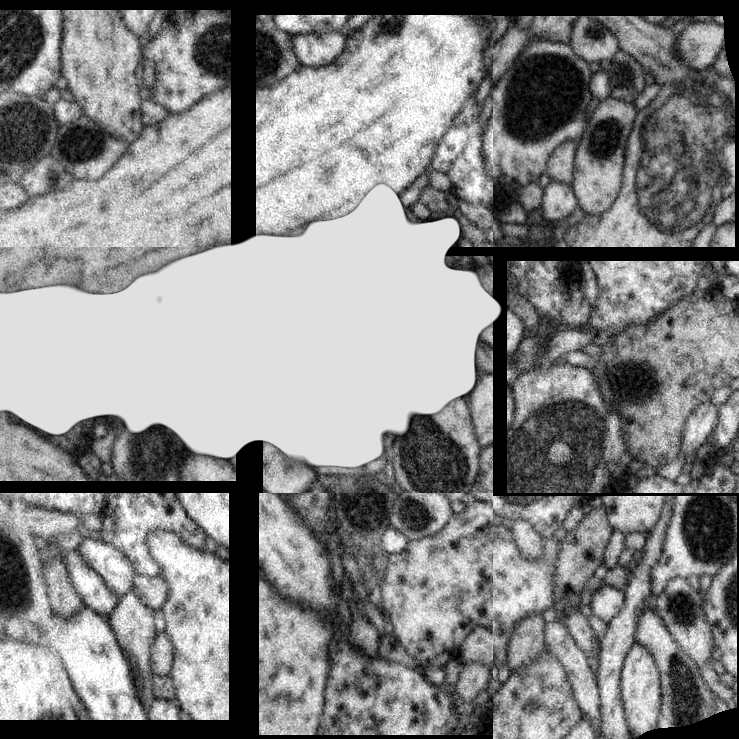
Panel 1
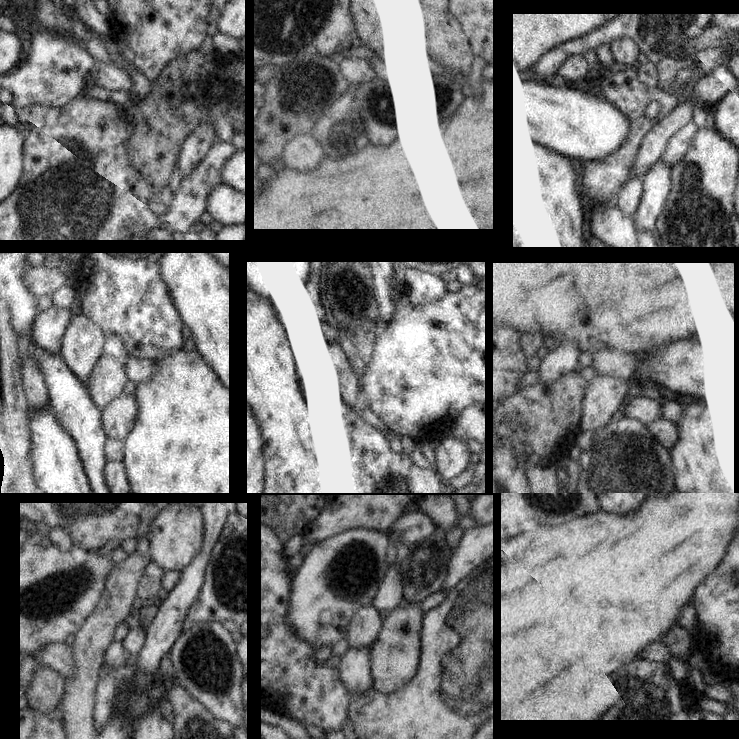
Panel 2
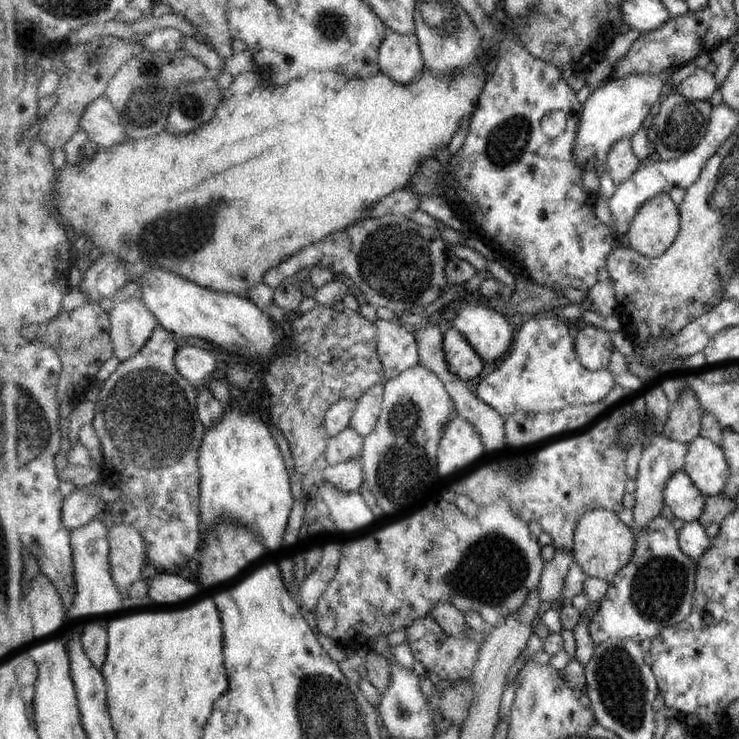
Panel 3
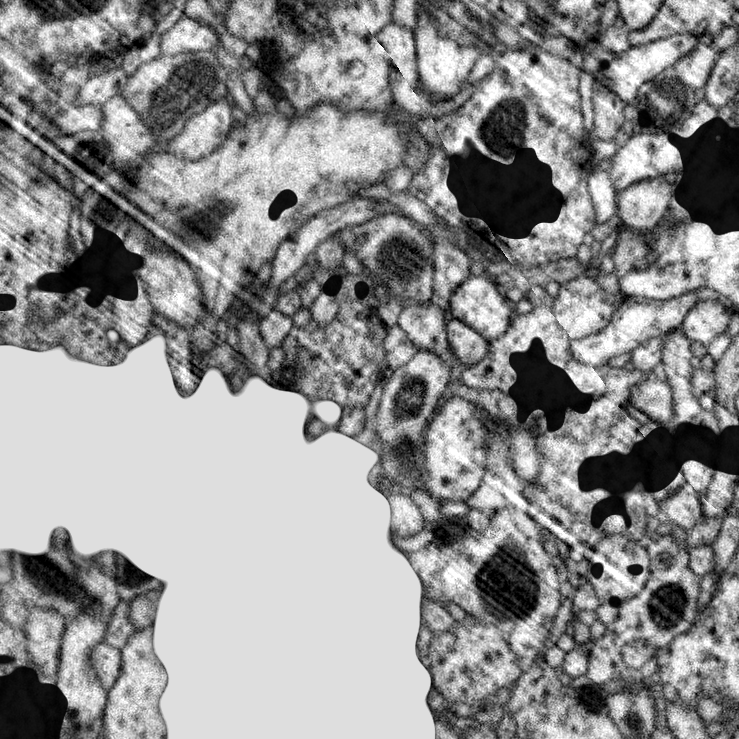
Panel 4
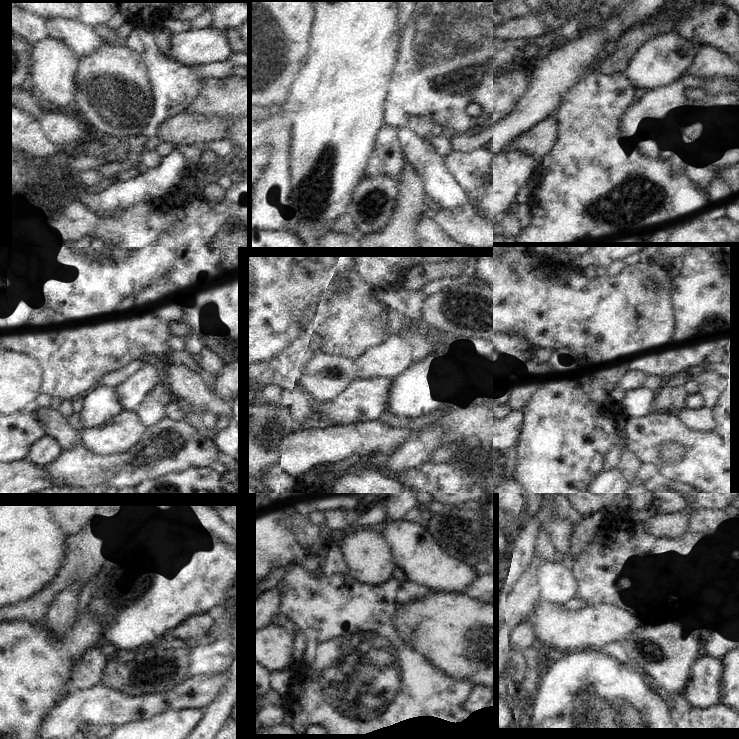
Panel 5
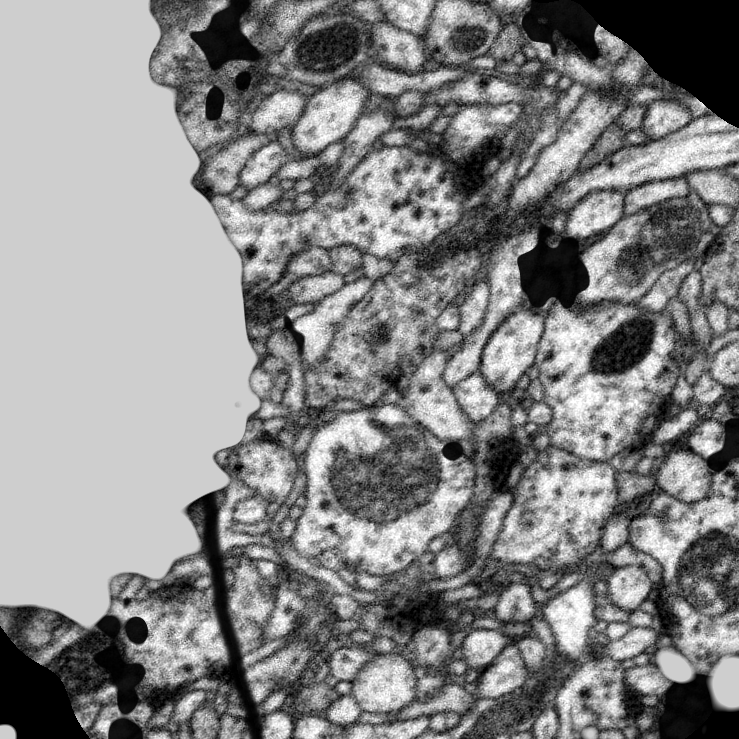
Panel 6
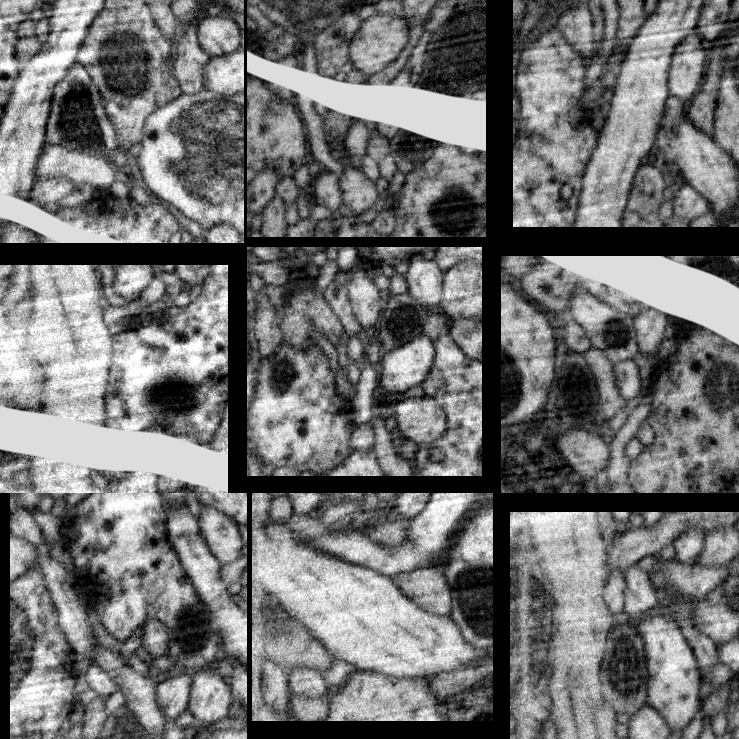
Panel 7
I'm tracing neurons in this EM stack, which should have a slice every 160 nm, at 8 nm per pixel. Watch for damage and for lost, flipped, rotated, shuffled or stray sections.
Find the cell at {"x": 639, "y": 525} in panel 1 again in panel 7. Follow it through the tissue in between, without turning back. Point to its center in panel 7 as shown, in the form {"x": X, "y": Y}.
{"x": 378, "y": 43}

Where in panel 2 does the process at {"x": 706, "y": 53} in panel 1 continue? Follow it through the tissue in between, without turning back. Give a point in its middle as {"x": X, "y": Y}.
{"x": 478, "y": 545}

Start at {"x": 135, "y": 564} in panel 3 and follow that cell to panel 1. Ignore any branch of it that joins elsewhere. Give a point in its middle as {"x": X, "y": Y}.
{"x": 133, "y": 621}

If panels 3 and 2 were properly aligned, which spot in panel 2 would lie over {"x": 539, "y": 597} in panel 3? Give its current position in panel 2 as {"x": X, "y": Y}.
{"x": 124, "y": 596}

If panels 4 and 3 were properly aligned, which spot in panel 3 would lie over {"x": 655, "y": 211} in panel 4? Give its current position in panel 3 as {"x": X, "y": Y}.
{"x": 668, "y": 234}

